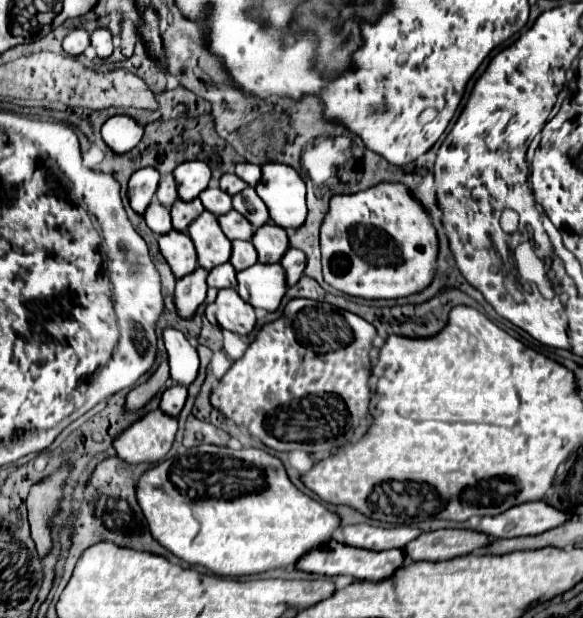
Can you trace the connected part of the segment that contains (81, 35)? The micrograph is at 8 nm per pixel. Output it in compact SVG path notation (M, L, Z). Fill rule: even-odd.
M82 27L70 31L62 43L62 47L68 55L82 55L88 45L90 45L90 33Z

